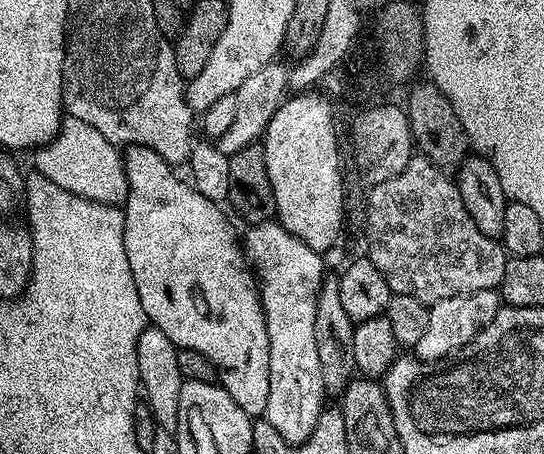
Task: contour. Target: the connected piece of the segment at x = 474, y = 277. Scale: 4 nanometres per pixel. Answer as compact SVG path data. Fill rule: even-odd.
M413 157L406 165L406 169L402 169L402 173L398 173L398 177L390 177L390 181L373 183L369 191L372 192L368 195L368 213L366 215L368 221L368 251L366 251L366 258L384 274L386 285L390 285L393 295L418 297L418 301L431 305L438 301L446 301L446 297L478 293L482 289L495 291L499 288L502 273L506 273L509 256L493 236L482 233L482 229L478 229L478 225L474 225L474 221L470 218L470 212L466 210L466 205L462 202L462 193L458 193L455 178L447 170L436 167L429 159Z

